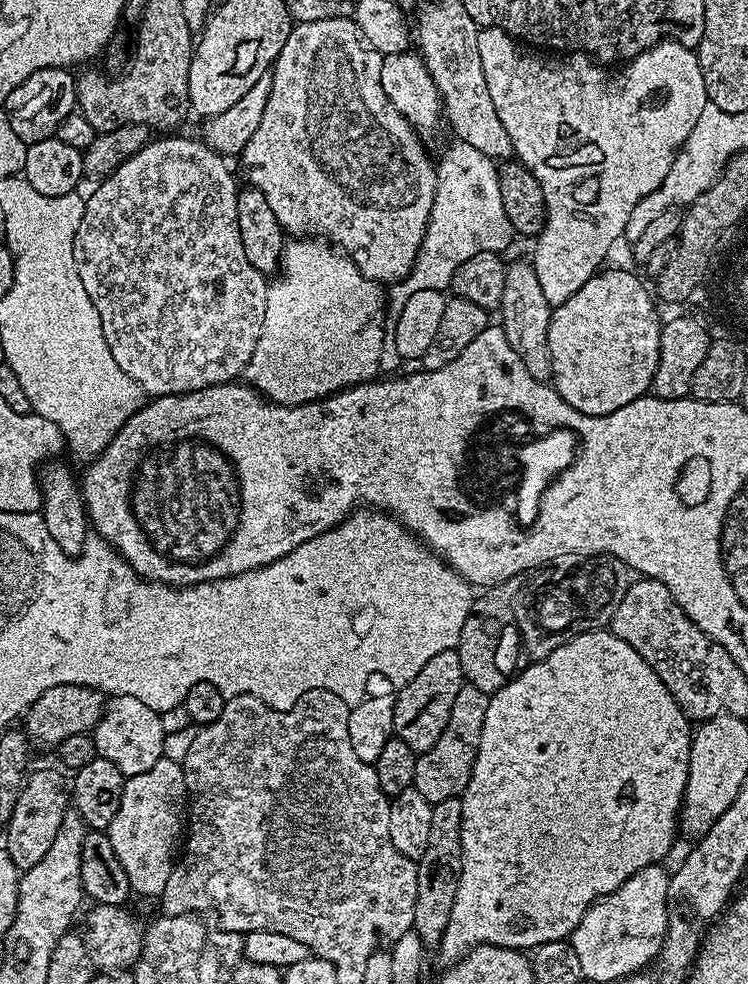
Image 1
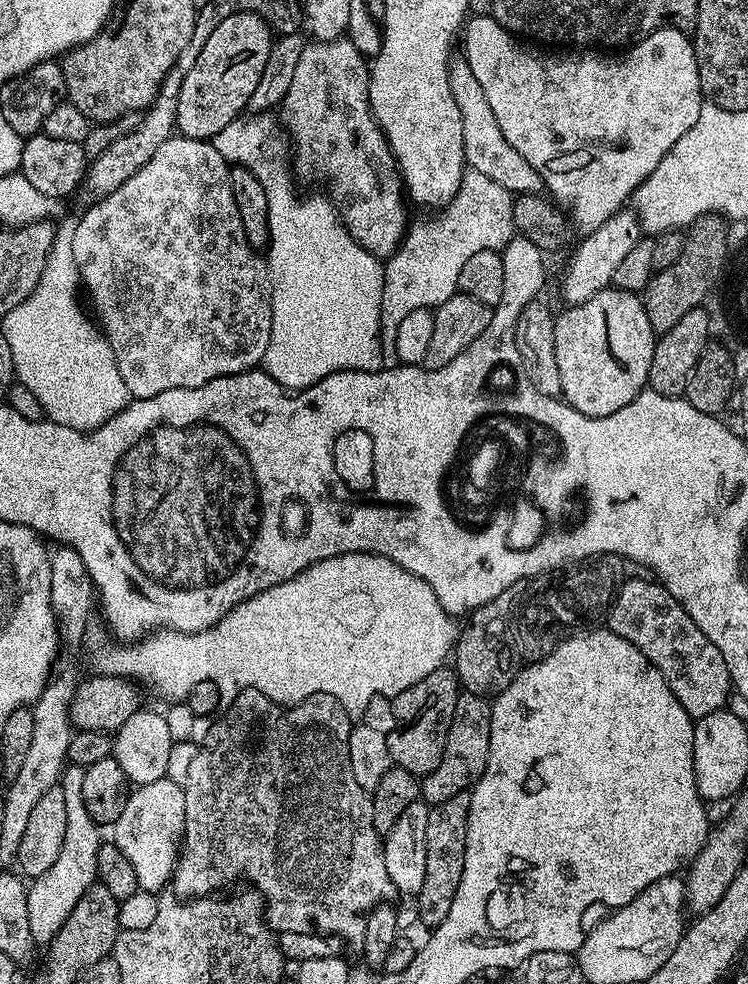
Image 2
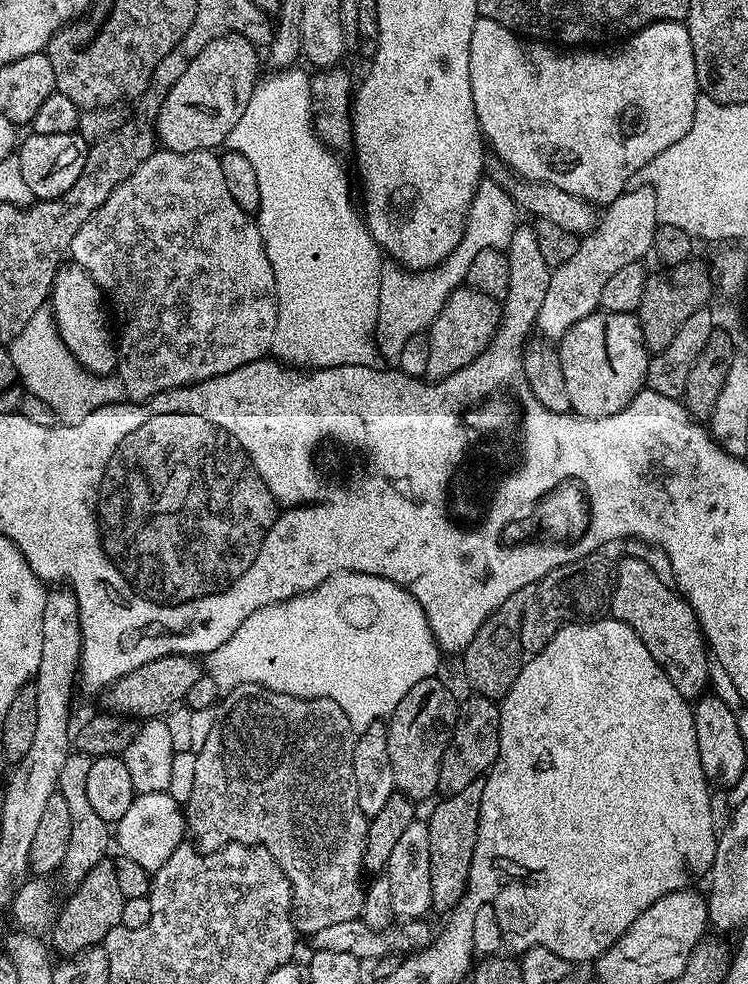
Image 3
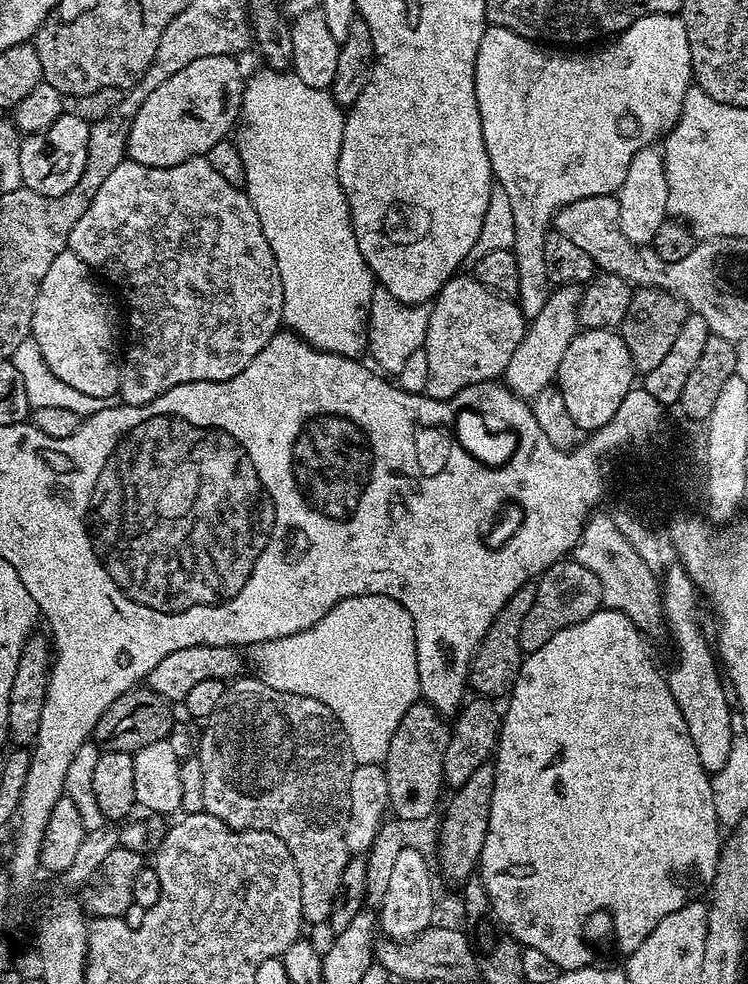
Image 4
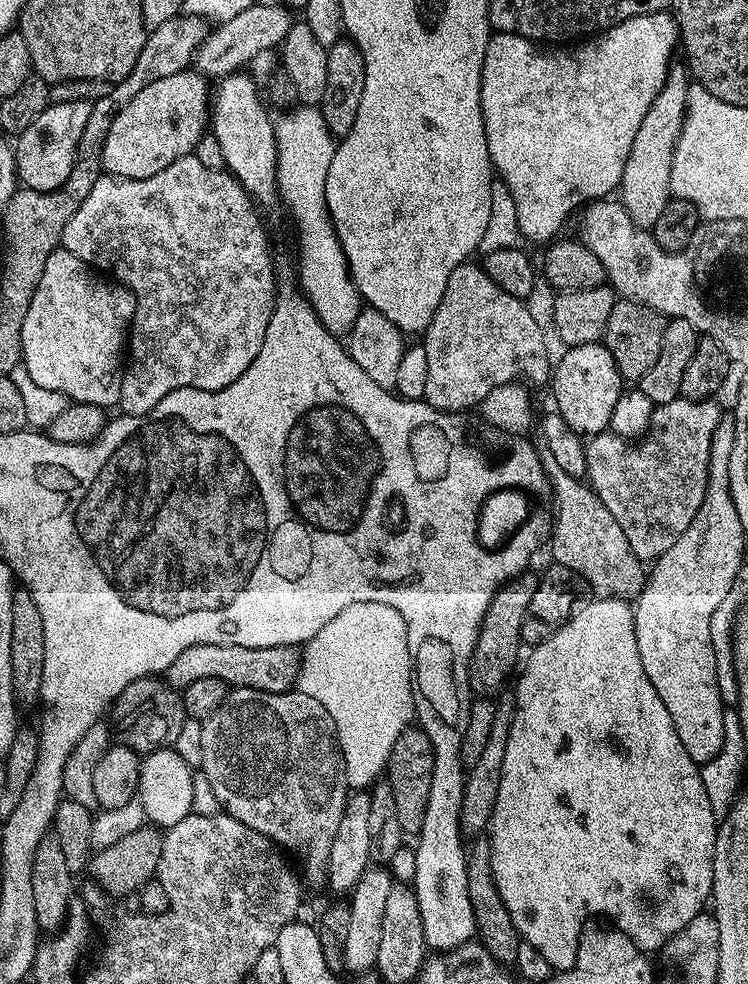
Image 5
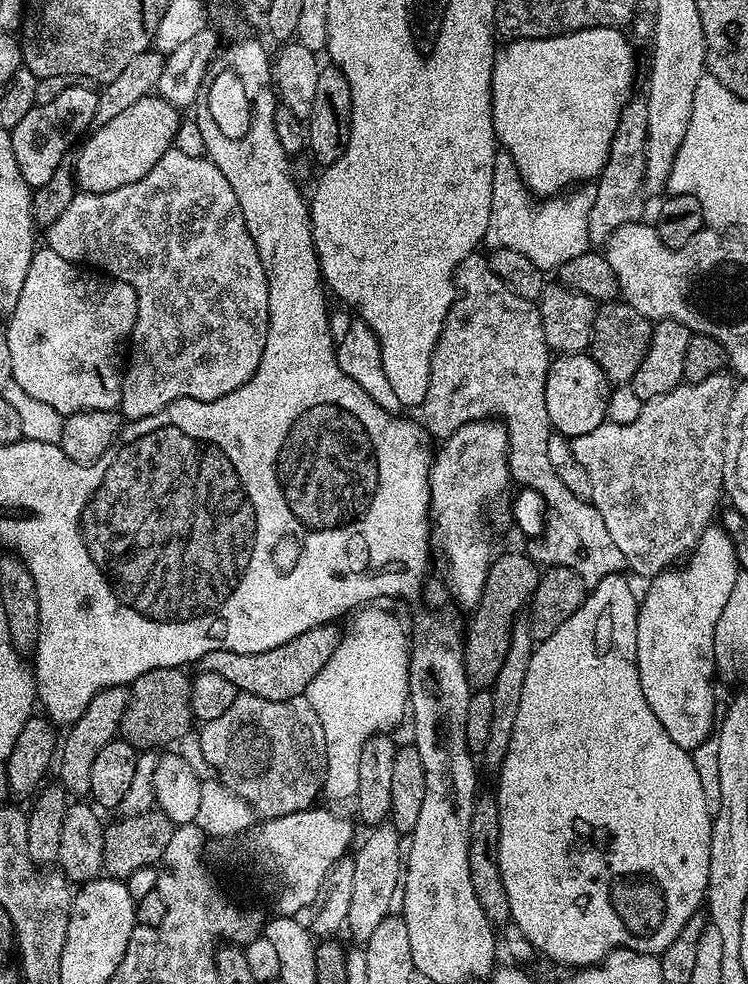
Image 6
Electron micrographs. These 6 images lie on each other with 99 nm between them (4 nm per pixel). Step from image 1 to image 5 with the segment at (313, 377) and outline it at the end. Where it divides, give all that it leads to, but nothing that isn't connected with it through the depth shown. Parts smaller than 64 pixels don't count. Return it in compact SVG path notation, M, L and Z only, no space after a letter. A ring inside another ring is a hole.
M293 106L275 117L276 190L296 223L296 244L300 247L298 279L314 314L331 332L346 334L354 326L362 307L360 291L352 281L342 246L336 237L324 197L326 170L336 153L337 137L326 126L316 106Z

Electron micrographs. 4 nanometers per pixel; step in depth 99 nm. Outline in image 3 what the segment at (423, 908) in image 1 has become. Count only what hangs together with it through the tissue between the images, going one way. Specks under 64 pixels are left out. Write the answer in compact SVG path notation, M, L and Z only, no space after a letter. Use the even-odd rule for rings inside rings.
M483 779L470 782L458 790L458 794L444 796L441 804L426 816L430 834L430 886L432 887L431 911L451 913L458 906L468 889L470 862L474 854L474 842L478 838L478 814L482 802Z

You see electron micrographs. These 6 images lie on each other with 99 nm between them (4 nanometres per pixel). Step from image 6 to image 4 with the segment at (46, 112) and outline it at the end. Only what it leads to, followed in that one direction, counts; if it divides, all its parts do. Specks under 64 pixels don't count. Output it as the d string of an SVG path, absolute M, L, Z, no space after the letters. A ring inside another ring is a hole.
M67 114L59 116L50 126L46 126L46 130L25 135L20 141L23 187L50 198L66 194L66 190L75 186L86 170L89 142L89 121Z

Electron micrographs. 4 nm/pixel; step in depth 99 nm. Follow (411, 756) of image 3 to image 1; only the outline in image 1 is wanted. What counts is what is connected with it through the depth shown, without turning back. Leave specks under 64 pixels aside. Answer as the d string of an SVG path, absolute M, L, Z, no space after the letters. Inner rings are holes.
M455 648L434 654L434 658L418 670L418 675L399 689L400 696L395 697L392 723L395 739L406 742L406 746L417 754L432 749L438 738L442 738L442 730L446 730L446 722L450 722L450 706L454 706L454 698L458 698L458 690L465 683L460 655Z

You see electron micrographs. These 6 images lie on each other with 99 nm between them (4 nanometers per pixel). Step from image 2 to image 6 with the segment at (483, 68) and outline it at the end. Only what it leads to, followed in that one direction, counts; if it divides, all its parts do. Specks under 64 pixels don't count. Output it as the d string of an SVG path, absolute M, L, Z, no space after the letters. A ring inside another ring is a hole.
M619 27L587 28L571 32L565 36L551 36L545 40L508 40L497 51L492 71L492 121L499 147L510 154L518 174L523 178L529 192L540 198L547 198L563 193L575 180L595 181L600 171L606 166L606 158L610 154L610 142L614 138L614 130L618 130L618 118L628 105L633 95L632 83L636 80L636 52L632 44L623 36Z

